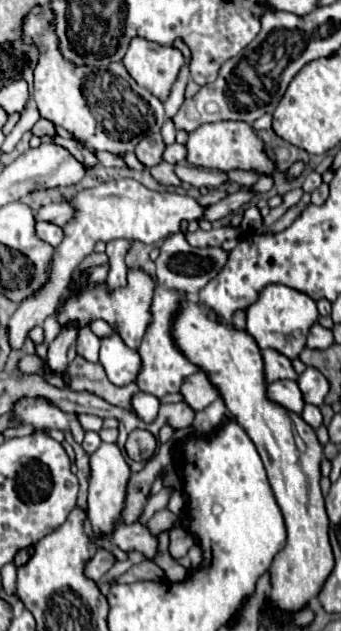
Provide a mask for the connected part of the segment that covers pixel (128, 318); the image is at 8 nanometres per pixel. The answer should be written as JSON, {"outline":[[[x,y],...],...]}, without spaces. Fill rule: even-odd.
{"outline":[[[91,268],[83,270],[77,278],[71,280],[69,286],[75,288],[75,294],[71,298],[67,298],[65,302],[57,304],[55,316],[57,316],[59,324],[67,326],[67,322],[75,322],[75,326],[79,326],[79,330],[81,330],[85,326],[89,326],[93,320],[105,320],[109,326],[113,326],[113,330],[119,330],[119,336],[123,338],[128,347],[138,349],[147,327],[151,324],[151,298],[153,298],[153,290],[157,286],[155,280],[139,268],[129,268],[127,286],[109,290],[107,282],[89,286],[89,274],[91,274]]]}

